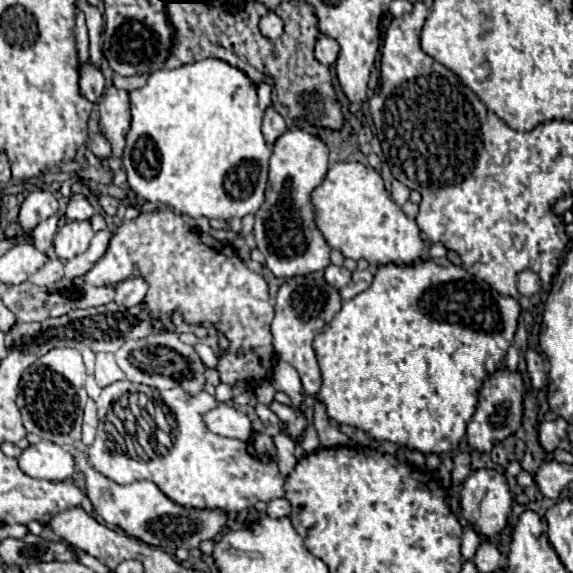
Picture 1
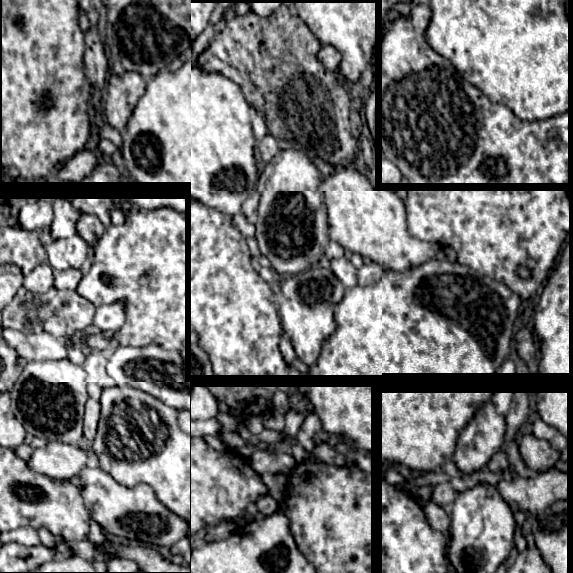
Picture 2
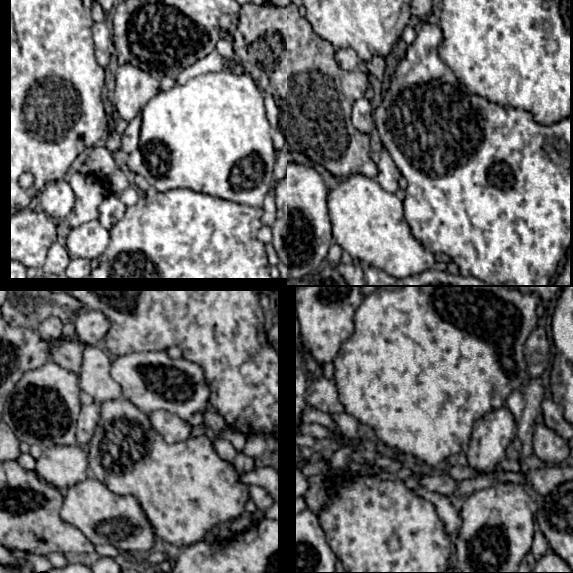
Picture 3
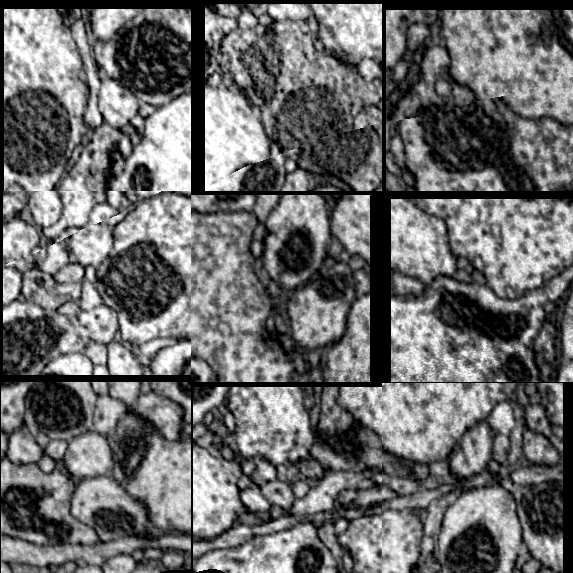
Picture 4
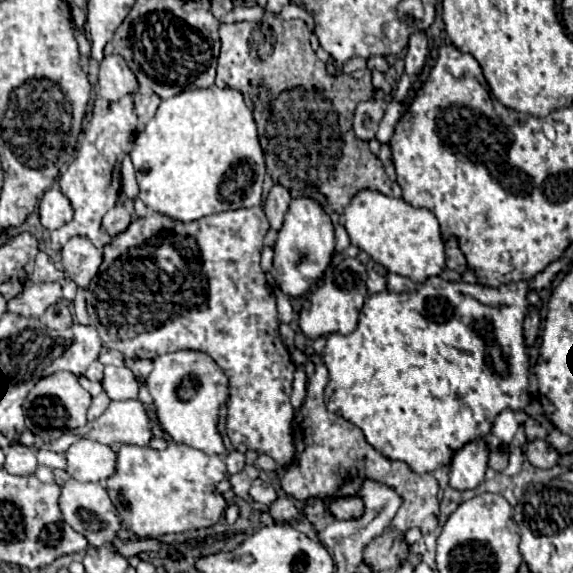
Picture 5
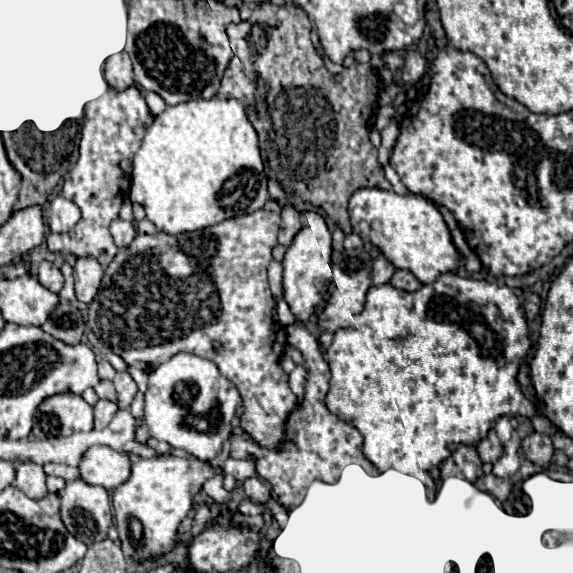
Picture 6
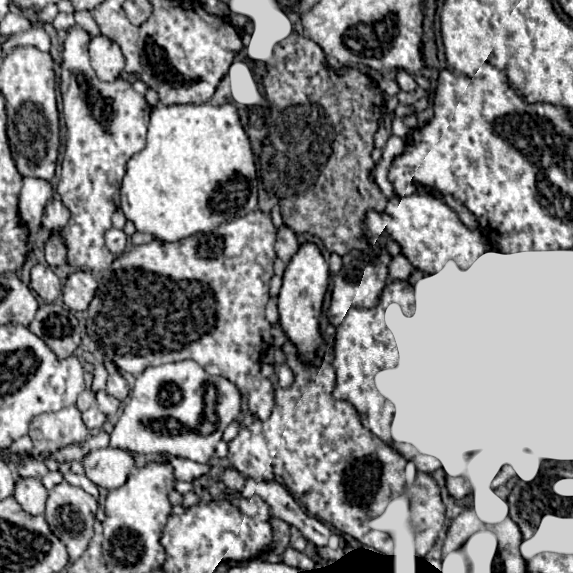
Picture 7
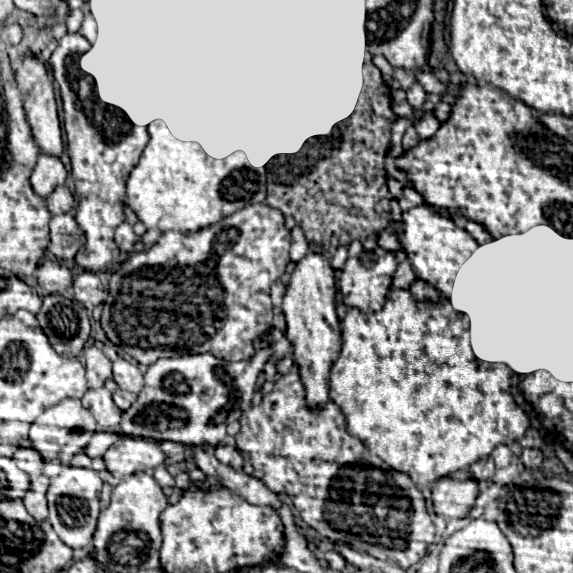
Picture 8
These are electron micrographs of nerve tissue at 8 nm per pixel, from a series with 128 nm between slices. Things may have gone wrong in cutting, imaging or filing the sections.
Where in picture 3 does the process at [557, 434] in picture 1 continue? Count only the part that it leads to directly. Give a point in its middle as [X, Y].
[552, 449]

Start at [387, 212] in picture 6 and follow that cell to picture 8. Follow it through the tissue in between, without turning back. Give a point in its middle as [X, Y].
[442, 253]

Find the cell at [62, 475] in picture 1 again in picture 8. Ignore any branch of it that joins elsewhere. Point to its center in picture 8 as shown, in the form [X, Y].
[127, 455]

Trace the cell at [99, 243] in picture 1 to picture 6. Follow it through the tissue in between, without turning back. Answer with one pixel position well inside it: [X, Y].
[25, 301]

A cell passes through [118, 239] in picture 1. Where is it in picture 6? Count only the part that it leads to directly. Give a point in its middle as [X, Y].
[167, 294]

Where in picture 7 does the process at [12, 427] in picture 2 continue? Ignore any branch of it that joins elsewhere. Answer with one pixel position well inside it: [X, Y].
[31, 495]

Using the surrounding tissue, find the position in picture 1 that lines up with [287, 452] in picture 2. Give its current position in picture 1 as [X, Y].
[299, 447]

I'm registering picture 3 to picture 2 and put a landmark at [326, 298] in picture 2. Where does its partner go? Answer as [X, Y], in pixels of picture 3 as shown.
[336, 304]

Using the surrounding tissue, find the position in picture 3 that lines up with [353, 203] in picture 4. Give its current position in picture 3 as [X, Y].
[354, 201]

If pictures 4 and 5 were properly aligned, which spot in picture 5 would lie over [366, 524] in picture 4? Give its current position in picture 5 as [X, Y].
[356, 523]

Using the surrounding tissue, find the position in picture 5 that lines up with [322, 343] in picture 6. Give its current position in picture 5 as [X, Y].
[319, 336]

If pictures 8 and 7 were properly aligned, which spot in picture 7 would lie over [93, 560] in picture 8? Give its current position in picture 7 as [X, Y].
[87, 570]

